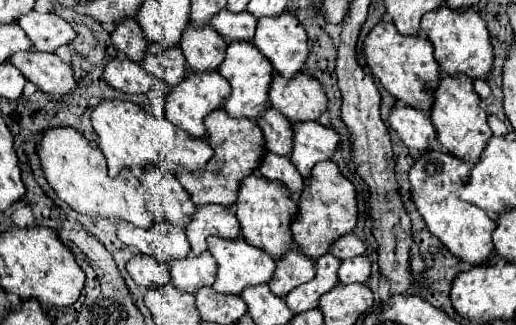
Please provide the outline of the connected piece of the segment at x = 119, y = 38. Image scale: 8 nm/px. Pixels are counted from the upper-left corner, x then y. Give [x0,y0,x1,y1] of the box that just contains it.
[111,20,147,62]

